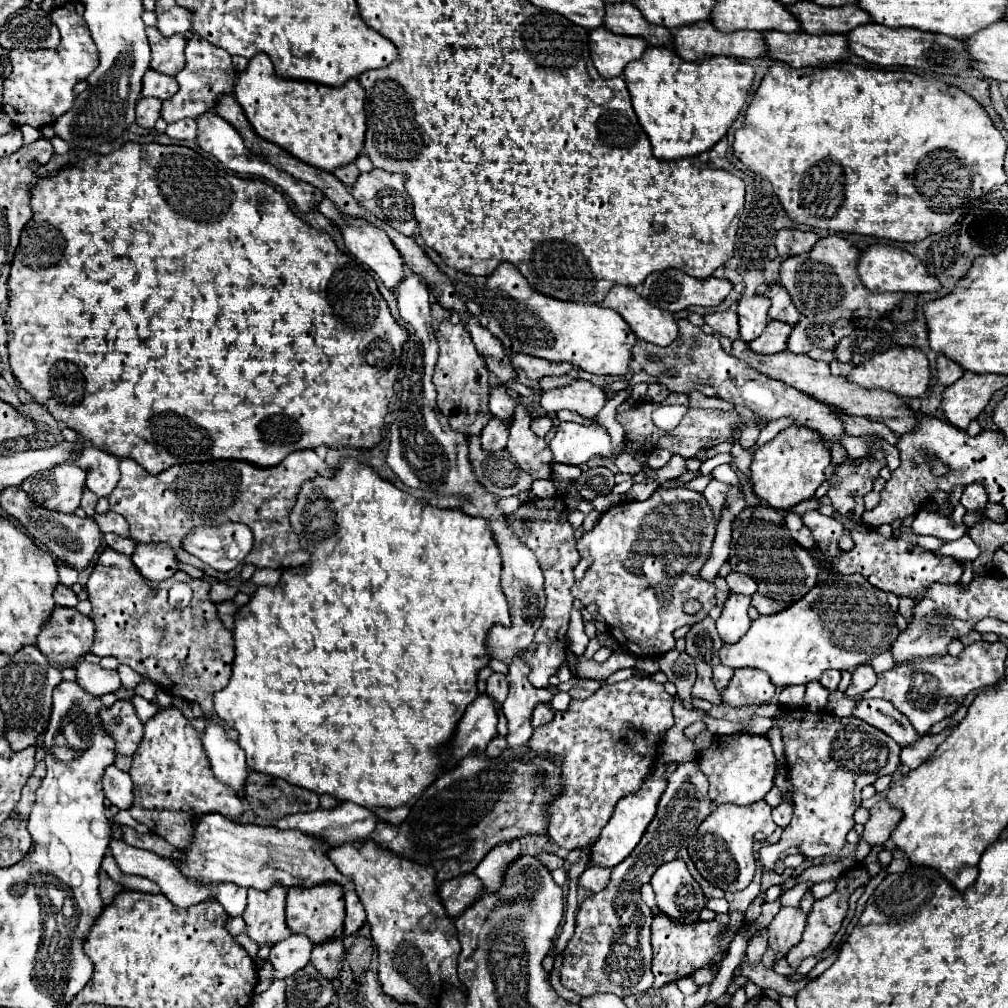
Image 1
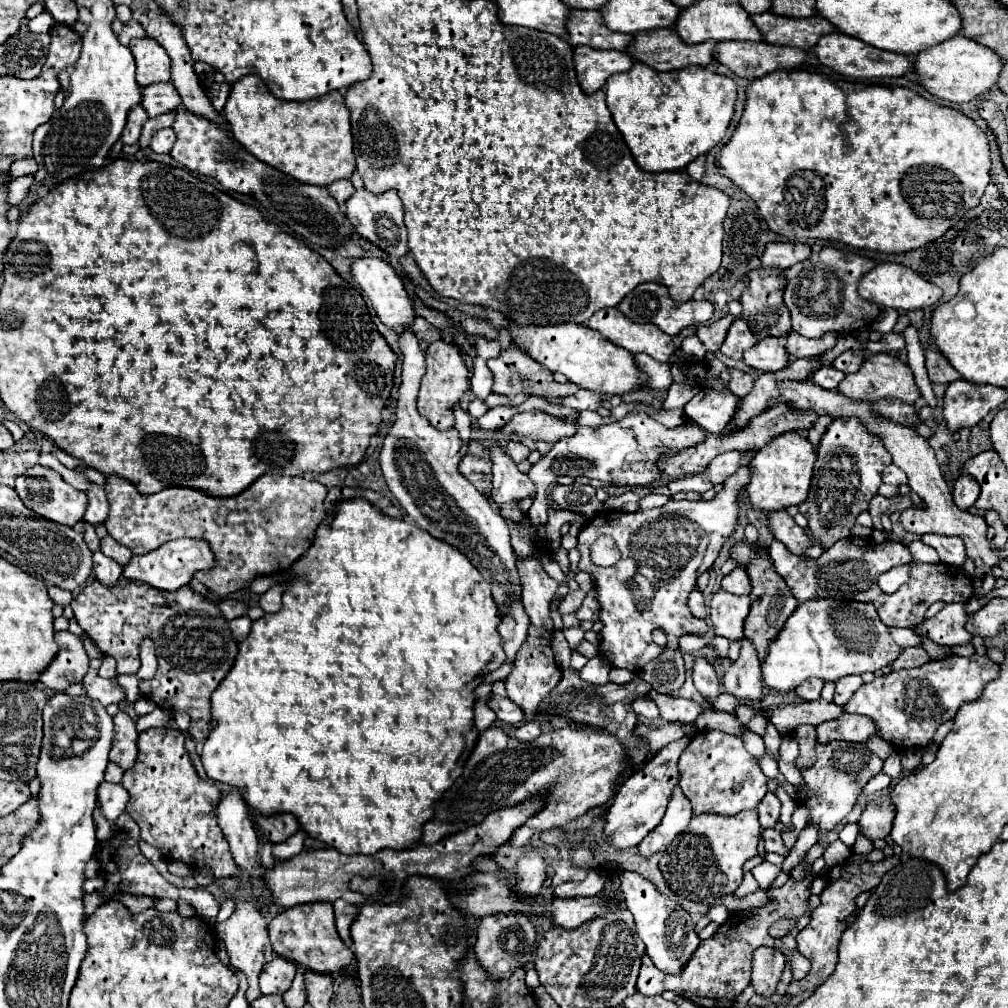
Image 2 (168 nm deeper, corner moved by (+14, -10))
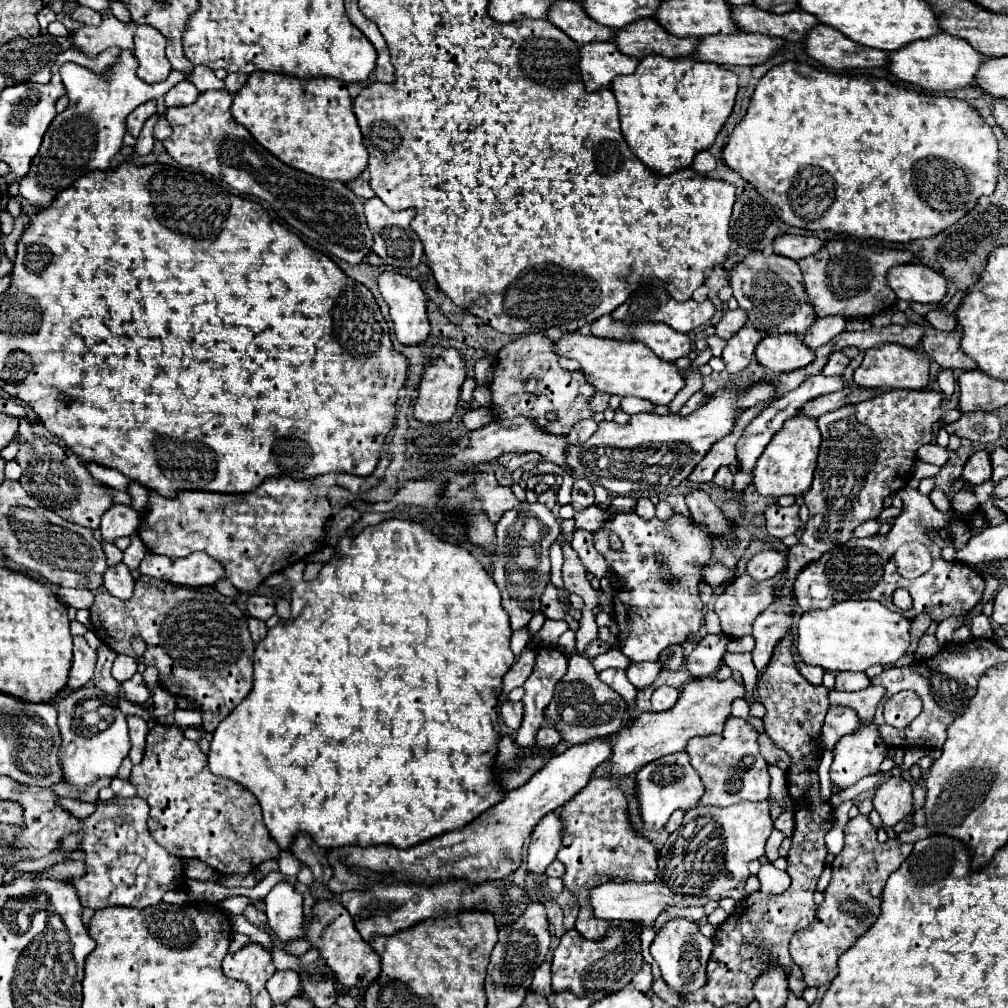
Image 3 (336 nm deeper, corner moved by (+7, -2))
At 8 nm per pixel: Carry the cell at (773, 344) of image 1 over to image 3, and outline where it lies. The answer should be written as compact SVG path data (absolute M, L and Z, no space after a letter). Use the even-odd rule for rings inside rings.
M767 335L757 345L755 359L773 373L789 373L809 365L815 355L797 335Z

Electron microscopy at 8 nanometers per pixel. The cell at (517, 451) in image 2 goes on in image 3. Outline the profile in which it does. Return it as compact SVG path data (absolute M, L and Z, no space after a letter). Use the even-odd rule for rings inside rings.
M507 453L507 455L503 455L503 457L497 459L497 465L503 467L503 469L507 469L509 473L513 473L513 471L517 471L519 467L523 467L523 465L527 465L527 463L531 463L531 461L539 463L539 461L541 461L541 455L539 455L539 453L523 453L523 455Z

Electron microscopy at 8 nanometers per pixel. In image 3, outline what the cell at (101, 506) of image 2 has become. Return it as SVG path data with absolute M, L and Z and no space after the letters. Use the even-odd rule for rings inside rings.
M117 503L103 515L101 535L107 543L115 543L119 537L131 537L139 529L139 519L141 515L135 509Z

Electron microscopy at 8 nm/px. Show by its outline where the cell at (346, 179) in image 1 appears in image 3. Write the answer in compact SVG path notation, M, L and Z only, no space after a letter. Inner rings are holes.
M361 177L355 179L355 181L351 181L349 187L351 187L351 191L353 191L357 197L361 197L361 199L371 199L371 197L375 197L375 191L371 189L371 185L369 185L367 181L363 181Z

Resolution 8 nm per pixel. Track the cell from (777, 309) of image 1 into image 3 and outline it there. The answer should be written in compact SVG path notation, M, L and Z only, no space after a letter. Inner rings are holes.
M751 251L739 265L729 271L729 285L739 307L747 311L749 323L765 335L803 335L817 319L803 287L803 275L793 259L775 253L765 255L763 251Z

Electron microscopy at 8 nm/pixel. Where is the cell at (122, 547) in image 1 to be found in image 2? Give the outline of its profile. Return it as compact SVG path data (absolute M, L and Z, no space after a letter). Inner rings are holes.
M96 551L92 559L94 559L94 577L98 581L102 581L104 585L112 585L120 579L120 575L122 575L122 565L120 563L106 557L102 551Z

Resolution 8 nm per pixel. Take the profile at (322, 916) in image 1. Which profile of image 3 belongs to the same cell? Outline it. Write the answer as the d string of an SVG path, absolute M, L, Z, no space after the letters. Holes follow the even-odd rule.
M335 899L319 901L313 907L313 923L305 931L307 931L307 941L311 941L311 945L315 945L321 951L323 959L333 969L337 981L345 989L357 987L365 991L379 977L379 971L381 971L379 955L373 951L369 943L361 939L359 931L355 931L351 915L345 911L345 907L339 901Z

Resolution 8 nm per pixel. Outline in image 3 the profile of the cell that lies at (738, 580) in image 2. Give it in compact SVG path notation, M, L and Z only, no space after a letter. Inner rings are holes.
M761 551L747 563L747 573L757 581L771 579L783 569L785 569L785 557L777 551Z

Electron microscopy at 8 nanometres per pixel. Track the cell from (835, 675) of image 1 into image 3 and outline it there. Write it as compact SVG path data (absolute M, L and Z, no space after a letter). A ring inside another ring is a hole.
M797 663L797 667L799 667L799 673L809 681L809 683L813 683L813 685L821 685L821 679L823 679L823 669L821 667L813 667L813 665L807 665L807 663Z

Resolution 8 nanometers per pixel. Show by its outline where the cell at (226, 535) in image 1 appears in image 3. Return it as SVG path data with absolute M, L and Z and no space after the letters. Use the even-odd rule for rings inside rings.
M147 553L139 565L139 573L185 587L213 587L225 579L225 567L207 553L191 553L185 559Z

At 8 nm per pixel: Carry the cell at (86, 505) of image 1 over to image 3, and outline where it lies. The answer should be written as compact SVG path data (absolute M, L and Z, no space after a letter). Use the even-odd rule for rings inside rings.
M103 541L103 549L105 549L105 555L107 555L107 563L109 565L117 565L123 559L123 551L117 549L115 545L109 545L107 541Z

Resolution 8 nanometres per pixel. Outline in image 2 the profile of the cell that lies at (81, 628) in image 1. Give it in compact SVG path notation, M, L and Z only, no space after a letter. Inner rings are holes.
M58 631L56 643L60 651L52 663L40 673L40 683L54 691L64 691L72 683L80 683L88 671L88 655L82 647L80 637L70 631Z

